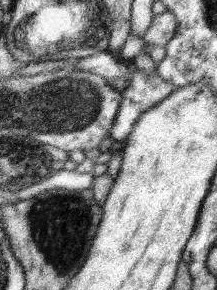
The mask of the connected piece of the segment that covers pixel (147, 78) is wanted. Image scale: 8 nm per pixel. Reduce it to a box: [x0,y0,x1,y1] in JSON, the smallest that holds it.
[110,67,174,146]

